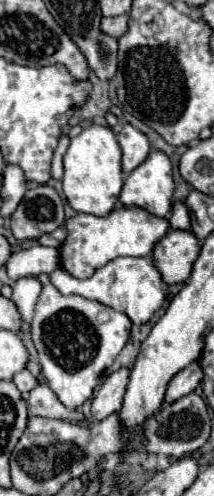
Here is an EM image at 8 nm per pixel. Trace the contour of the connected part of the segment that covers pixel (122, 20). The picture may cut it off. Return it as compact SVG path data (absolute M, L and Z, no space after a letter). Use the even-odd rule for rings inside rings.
M115 16L115 18L103 18L101 20L101 32L113 36L113 38L119 38L127 32L127 16Z

